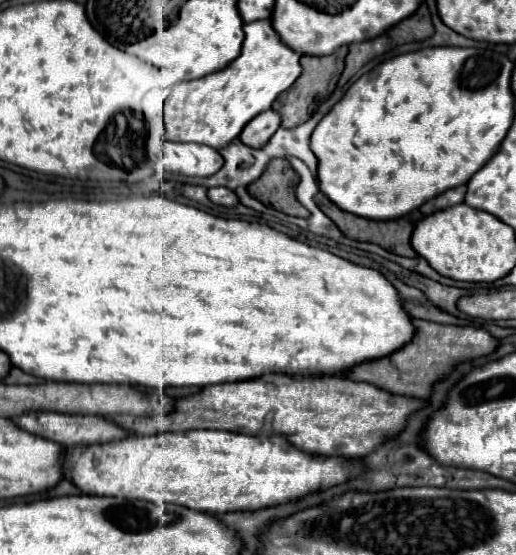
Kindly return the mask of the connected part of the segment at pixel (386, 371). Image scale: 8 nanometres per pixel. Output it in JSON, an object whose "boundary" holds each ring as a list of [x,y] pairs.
{"boundary":[[[412,320],[412,324],[414,324],[414,336],[406,346],[402,346],[390,356],[382,356],[376,360],[356,364],[354,368],[338,376],[374,384],[376,388],[382,388],[390,394],[428,398],[432,384],[440,380],[442,376],[446,376],[454,364],[468,360],[468,358],[490,354],[496,348],[496,340],[486,330],[480,330],[480,328],[448,326],[448,324],[436,324],[436,322],[426,322],[426,320]]]}

